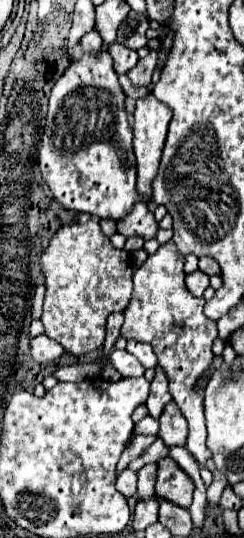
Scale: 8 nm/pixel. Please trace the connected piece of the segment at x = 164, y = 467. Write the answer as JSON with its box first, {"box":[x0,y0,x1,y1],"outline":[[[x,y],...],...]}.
{"box":[156,458,194,508],"outline":[[[172,458],[158,460],[158,482],[156,482],[156,496],[166,498],[178,506],[188,508],[192,504],[194,482],[188,478]]]}

